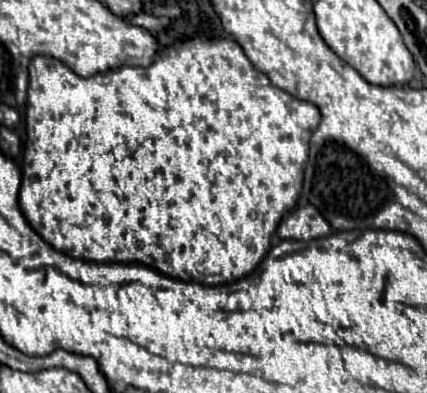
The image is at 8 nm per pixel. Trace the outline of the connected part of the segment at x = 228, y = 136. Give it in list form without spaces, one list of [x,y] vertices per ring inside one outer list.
[[[196,35],[194,39],[186,39],[182,43],[176,43],[174,47],[162,49],[154,63],[150,67],[120,67],[116,71],[108,71],[108,73],[98,73],[92,75],[88,79],[82,77],[74,77],[72,69],[66,67],[62,61],[54,59],[54,57],[34,57],[30,63],[30,85],[28,85],[28,101],[26,101],[26,149],[24,149],[24,165],[22,165],[22,185],[20,185],[20,209],[24,213],[24,217],[28,219],[28,223],[32,225],[32,229],[42,235],[42,239],[46,243],[50,243],[54,249],[76,257],[76,259],[84,259],[84,261],[96,261],[96,263],[142,263],[146,267],[152,267],[164,275],[170,275],[174,279],[180,281],[194,281],[194,283],[202,283],[202,285],[224,285],[224,283],[232,283],[238,281],[238,277],[246,277],[246,273],[252,273],[256,269],[256,265],[262,261],[262,257],[266,257],[268,249],[270,249],[270,237],[278,227],[278,221],[284,217],[284,213],[288,213],[290,209],[294,209],[298,195],[302,191],[302,173],[306,167],[306,157],[308,157],[308,141],[312,131],[318,127],[320,123],[320,111],[316,105],[308,103],[308,101],[300,101],[296,97],[292,97],[290,93],[274,87],[274,85],[262,85],[260,81],[262,73],[258,69],[254,69],[254,65],[248,61],[248,57],[244,55],[244,51],[240,49],[240,45],[236,41],[230,39],[210,39],[204,35]]]

